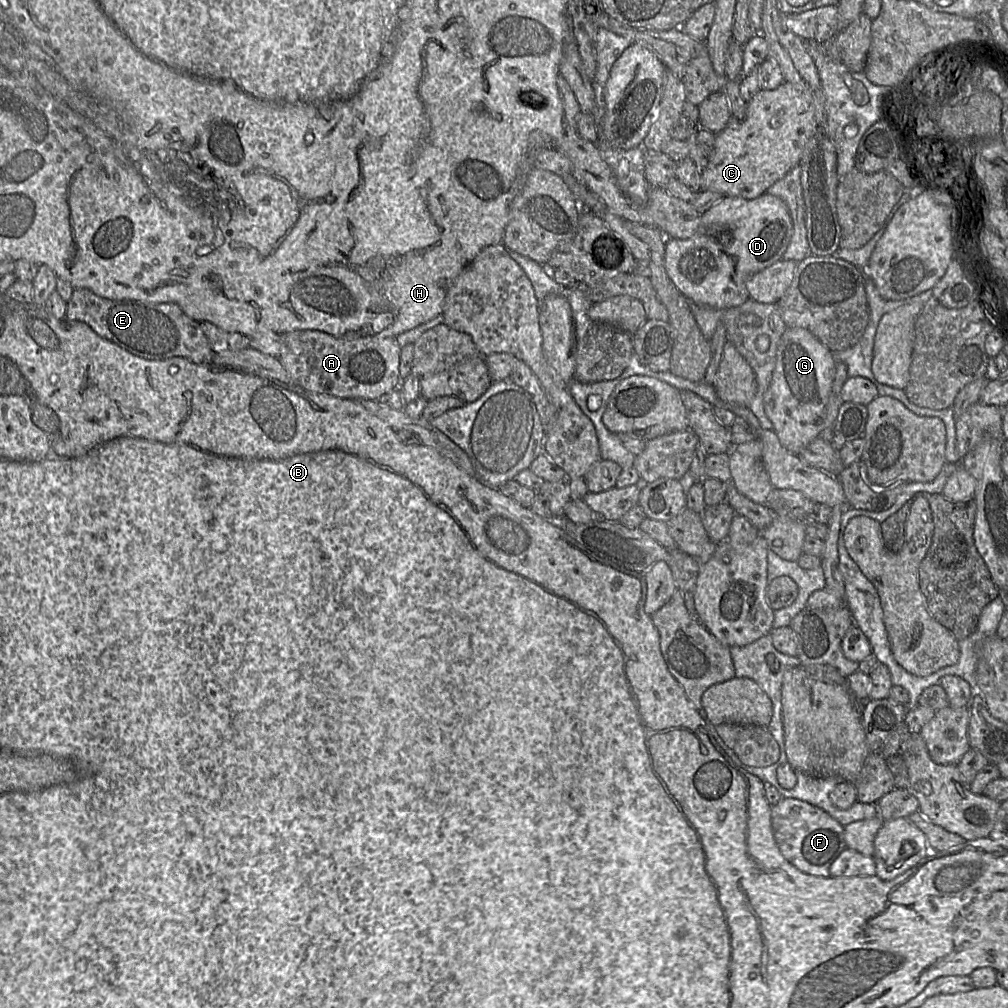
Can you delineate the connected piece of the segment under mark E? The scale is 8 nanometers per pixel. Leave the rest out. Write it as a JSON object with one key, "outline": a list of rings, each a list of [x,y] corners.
{"outline":[[[80,288],[67,302],[66,320],[83,322],[100,337],[147,360],[182,357],[196,364],[212,364],[213,350],[201,323],[187,316],[176,303],[112,300]]]}

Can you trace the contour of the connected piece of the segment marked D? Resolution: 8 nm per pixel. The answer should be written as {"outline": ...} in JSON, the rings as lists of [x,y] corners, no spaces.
{"outline":[[[765,192],[754,199],[724,196],[701,217],[701,230],[688,239],[667,239],[665,270],[690,303],[725,310],[749,299],[747,280],[782,259],[793,234],[786,203]]]}

